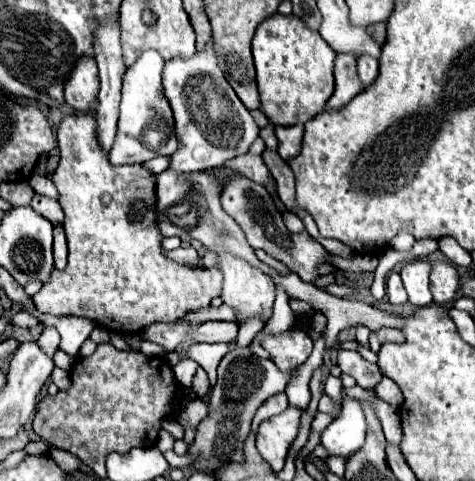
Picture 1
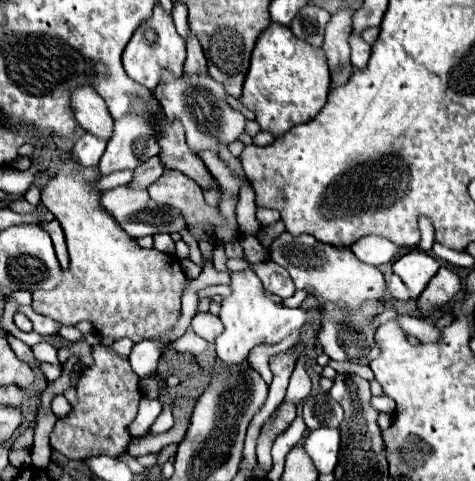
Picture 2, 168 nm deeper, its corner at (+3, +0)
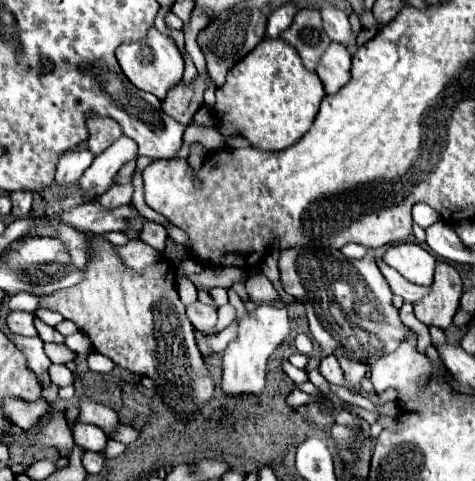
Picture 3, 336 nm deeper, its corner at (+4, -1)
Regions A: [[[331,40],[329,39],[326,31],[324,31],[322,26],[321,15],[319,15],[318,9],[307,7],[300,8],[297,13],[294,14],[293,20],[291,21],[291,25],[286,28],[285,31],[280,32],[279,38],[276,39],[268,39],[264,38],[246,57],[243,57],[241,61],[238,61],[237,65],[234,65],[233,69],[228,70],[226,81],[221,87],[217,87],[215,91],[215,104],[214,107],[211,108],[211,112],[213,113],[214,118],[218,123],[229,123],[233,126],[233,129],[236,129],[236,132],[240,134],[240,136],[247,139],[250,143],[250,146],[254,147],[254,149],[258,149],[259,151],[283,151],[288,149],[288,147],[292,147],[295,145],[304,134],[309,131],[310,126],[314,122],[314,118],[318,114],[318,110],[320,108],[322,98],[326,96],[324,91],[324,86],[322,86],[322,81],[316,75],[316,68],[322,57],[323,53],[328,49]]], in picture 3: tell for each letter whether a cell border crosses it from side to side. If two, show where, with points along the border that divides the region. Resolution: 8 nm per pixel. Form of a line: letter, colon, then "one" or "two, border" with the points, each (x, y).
A: two, border (278, 39), (289, 44), (297, 52), (301, 62), (310, 71), (314, 72)

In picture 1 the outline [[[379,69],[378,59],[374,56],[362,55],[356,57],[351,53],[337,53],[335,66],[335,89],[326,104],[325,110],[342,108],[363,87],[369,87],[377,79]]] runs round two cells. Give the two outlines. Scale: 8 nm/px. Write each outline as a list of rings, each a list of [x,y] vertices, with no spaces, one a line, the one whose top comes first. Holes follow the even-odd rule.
[[[337,53],[333,71],[335,74],[335,89],[326,104],[325,110],[342,108],[363,90],[363,84],[361,84],[357,72],[356,55]]]
[[[362,55],[357,57],[357,72],[363,87],[369,87],[377,79],[379,69],[378,59],[374,56]]]

